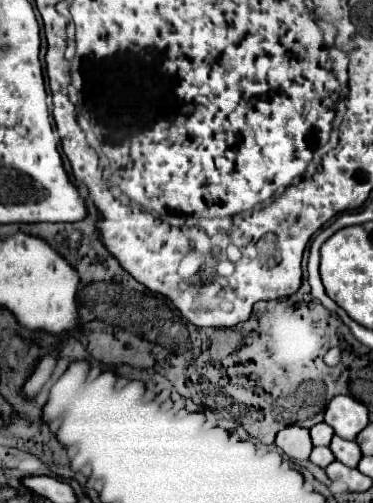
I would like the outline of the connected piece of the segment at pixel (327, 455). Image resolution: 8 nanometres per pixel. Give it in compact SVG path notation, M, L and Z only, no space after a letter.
M313 448L309 460L311 460L313 464L321 466L321 468L327 468L327 466L335 460L335 456L333 456L333 452L331 452L329 448Z

